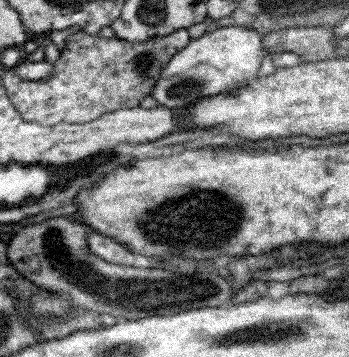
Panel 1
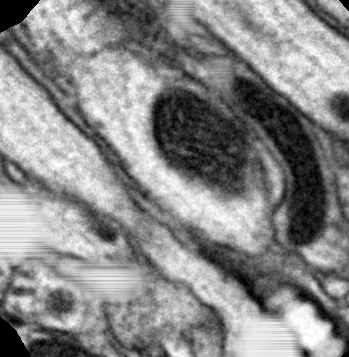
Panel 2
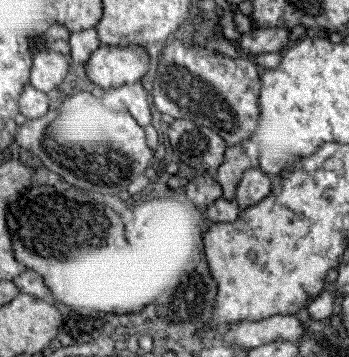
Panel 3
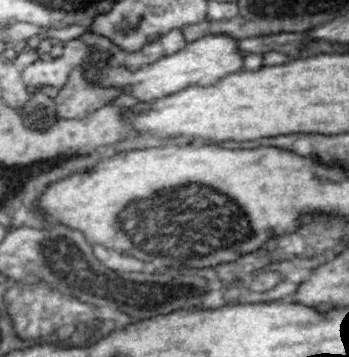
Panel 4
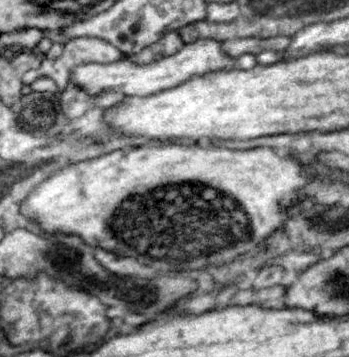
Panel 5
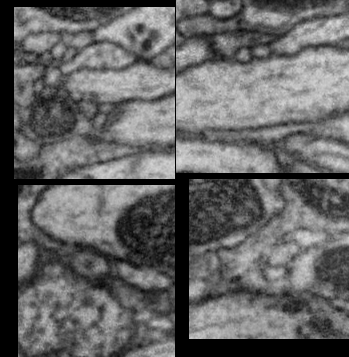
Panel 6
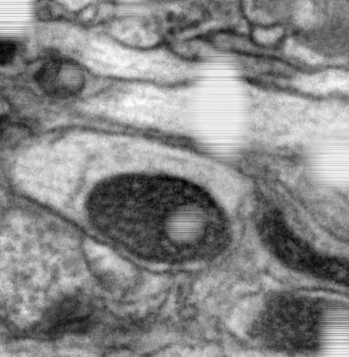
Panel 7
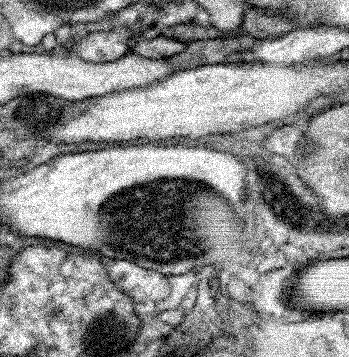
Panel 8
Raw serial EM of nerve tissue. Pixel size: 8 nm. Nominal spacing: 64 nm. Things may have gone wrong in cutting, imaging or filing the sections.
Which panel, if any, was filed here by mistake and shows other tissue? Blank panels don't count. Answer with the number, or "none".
3

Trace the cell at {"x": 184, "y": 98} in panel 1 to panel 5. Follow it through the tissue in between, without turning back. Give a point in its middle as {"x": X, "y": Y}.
{"x": 204, "y": 56}

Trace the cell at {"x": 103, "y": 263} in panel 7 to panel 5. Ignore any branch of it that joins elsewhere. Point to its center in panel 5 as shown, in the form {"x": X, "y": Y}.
{"x": 122, "y": 266}

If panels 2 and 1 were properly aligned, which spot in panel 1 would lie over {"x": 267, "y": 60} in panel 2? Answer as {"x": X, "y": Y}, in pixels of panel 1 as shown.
{"x": 207, "y": 325}

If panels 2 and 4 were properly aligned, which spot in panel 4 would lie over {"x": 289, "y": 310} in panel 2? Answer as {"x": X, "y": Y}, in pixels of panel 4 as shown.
{"x": 0, "y": 183}

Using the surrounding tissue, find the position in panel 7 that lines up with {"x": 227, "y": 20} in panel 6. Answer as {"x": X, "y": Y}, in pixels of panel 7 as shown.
{"x": 264, "y": 45}

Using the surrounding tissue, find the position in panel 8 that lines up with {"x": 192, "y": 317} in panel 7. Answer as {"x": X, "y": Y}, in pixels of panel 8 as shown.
{"x": 228, "y": 307}

